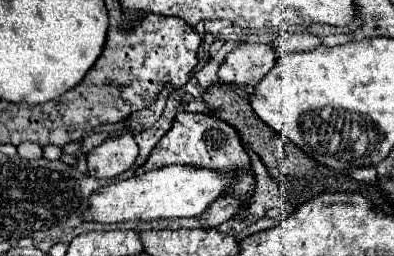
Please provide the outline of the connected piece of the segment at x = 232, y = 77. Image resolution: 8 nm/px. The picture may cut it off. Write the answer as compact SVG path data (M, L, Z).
M238 44L218 70L222 82L256 86L276 64L278 52L274 44Z

